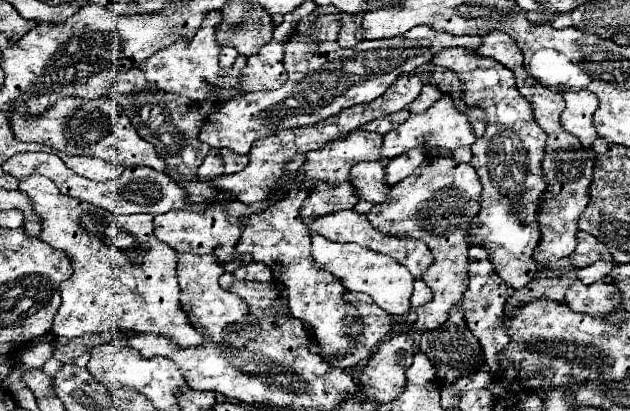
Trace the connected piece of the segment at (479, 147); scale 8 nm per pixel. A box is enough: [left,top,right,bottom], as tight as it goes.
[431,47,547,289]

